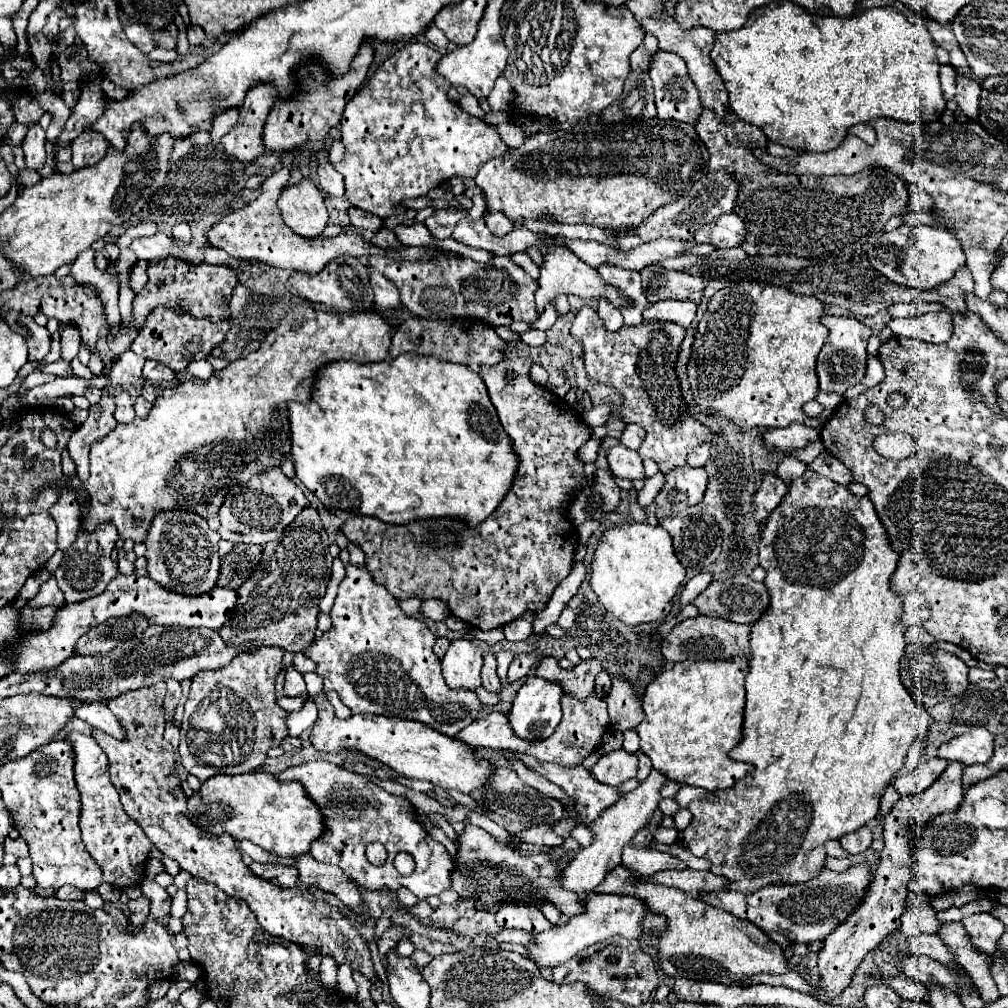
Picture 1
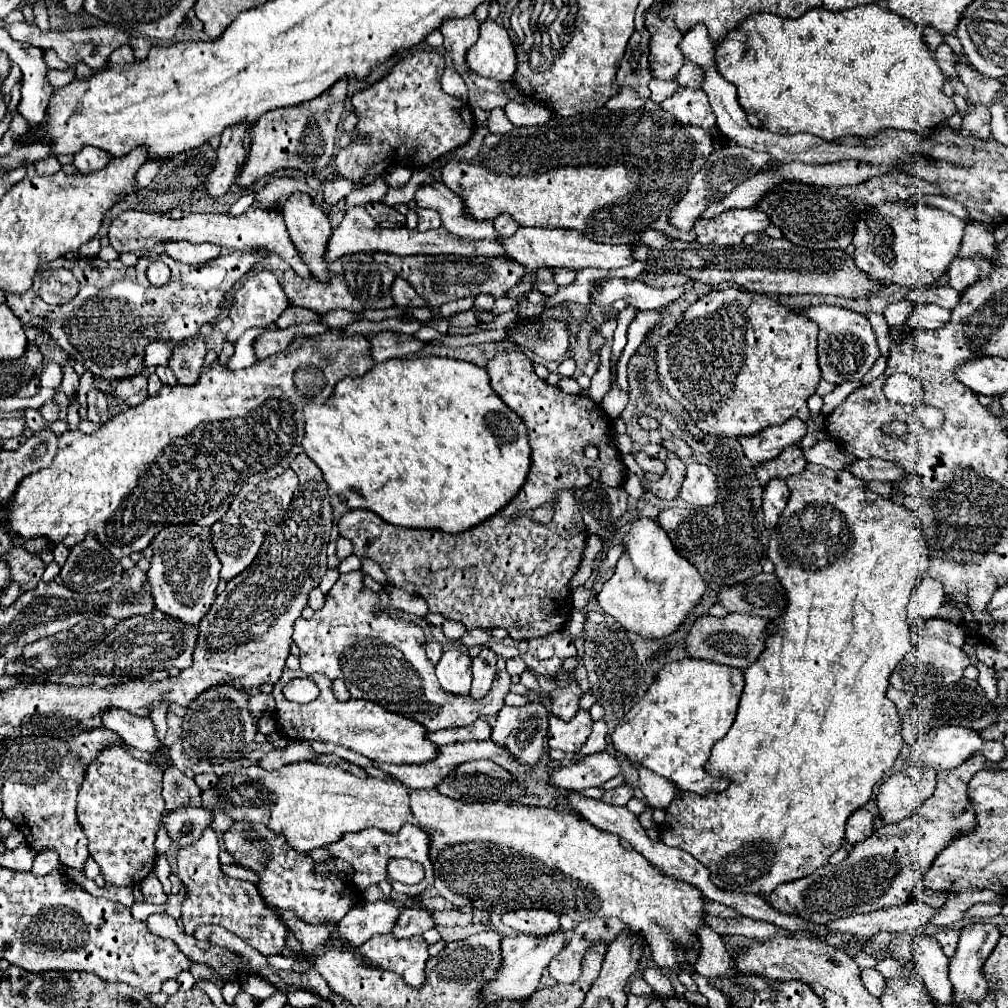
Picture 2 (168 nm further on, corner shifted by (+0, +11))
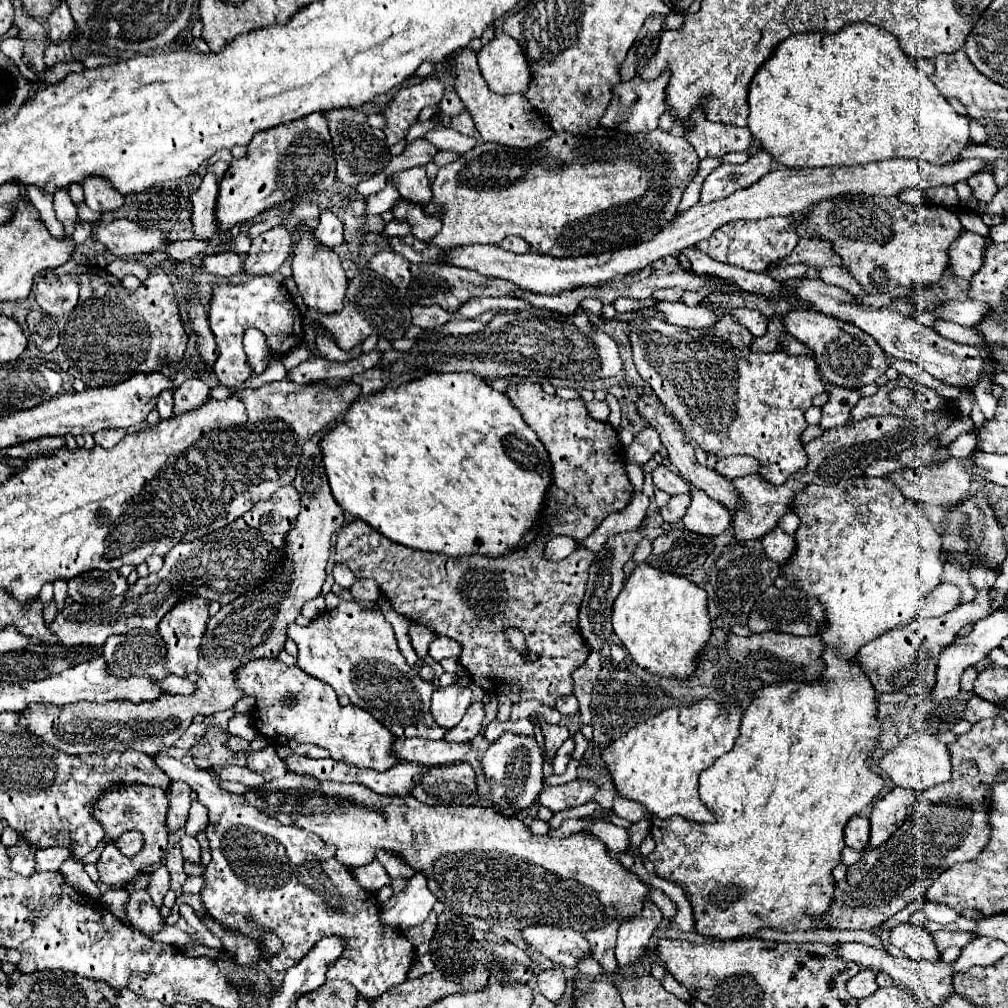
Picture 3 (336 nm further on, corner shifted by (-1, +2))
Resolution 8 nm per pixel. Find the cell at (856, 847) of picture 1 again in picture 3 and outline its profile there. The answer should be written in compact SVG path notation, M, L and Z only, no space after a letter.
M853 816L845 826L845 844L857 852L863 852L869 844L869 820Z

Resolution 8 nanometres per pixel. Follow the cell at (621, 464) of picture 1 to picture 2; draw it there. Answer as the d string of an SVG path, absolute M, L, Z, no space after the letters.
M644 451L636 453L634 459L636 459L636 463L638 463L644 471L648 471L648 473L658 473L658 475L664 475L664 473L666 473L664 461L660 461L660 459L656 459L656 457L650 457L650 455L646 455Z

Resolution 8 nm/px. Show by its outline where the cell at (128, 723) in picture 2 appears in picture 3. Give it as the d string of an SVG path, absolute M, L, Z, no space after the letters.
M171 746L171 748L165 748L165 752L157 752L157 754L151 756L151 758L155 758L155 764L159 764L159 768L161 768L171 780L183 780L183 782L187 782L187 784L191 786L191 790L197 792L199 802L209 808L207 838L209 838L209 846L211 846L213 860L211 860L211 864L209 864L207 872L205 872L205 880L207 880L207 882L205 882L205 886L203 886L203 890L201 890L201 896L203 896L205 908L209 910L209 914L211 914L215 920L219 920L223 926L227 926L227 928L231 928L231 930L235 930L235 932L243 932L245 936L251 936L251 938L257 938L257 936L259 936L263 930L267 930L267 928L273 930L273 932L283 940L283 950L281 950L281 954L277 954L277 956L273 956L273 958L269 960L271 968L277 970L277 972L287 972L287 968L295 966L321 938L337 934L337 936L347 938L347 950L345 950L345 954L343 954L339 960L335 960L335 962L329 966L329 970L327 970L327 980L345 980L345 982L353 984L353 986L357 988L357 992L359 992L361 996L365 996L365 998L377 998L377 996L381 996L383 992L387 992L391 986L397 986L397 984L401 984L401 982L407 980L407 974L411 972L411 966L413 966L413 962L415 962L415 958L417 958L415 946L413 946L403 934L399 934L399 932L395 932L395 930L391 930L391 928L381 928L381 926L379 926L379 924L381 924L381 922L379 922L379 908L381 908L381 906L379 906L377 898L375 898L373 894L369 894L365 888L361 888L361 886L355 882L355 878L353 878L353 874L351 874L351 870L349 870L347 866L343 866L343 864L337 862L337 858L335 858L335 848L333 848L333 846L323 844L323 840L321 840L319 836L315 836L315 834L311 834L311 832L307 832L307 830L301 830L301 828L295 828L295 826L285 826L285 824L281 824L279 820L275 820L275 818L271 818L271 816L265 816L263 812L255 810L253 806L247 806L245 800L243 800L243 796L229 794L229 792L221 790L221 788L219 788L219 782L217 782L209 772L199 770L199 768L193 764L193 758L191 758L191 752L189 752L189 750L179 750L179 748L173 748L173 746Z

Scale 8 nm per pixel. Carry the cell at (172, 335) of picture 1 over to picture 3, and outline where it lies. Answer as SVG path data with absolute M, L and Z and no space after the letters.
M197 376L185 378L185 382L179 384L179 388L175 388L173 392L173 400L175 400L173 414L189 412L201 406L207 400L207 396L209 396L209 388L205 382L201 382Z

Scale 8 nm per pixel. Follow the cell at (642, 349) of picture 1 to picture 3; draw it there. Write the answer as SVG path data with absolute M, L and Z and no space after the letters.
M689 494L671 496L669 504L663 506L663 508L659 508L659 512L661 512L661 516L663 516L663 520L665 520L667 524L675 524L675 522L679 522L679 520L685 516L685 510L687 510L689 502L691 502Z

